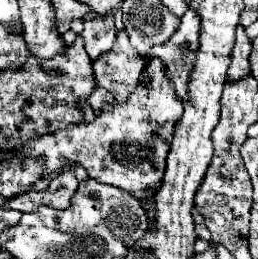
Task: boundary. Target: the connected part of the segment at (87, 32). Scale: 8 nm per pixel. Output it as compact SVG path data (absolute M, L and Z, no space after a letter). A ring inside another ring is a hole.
M89 16L85 18L85 28L81 32L87 54L97 60L101 54L109 52L113 48L113 42L117 38L117 28L113 24L113 16Z

